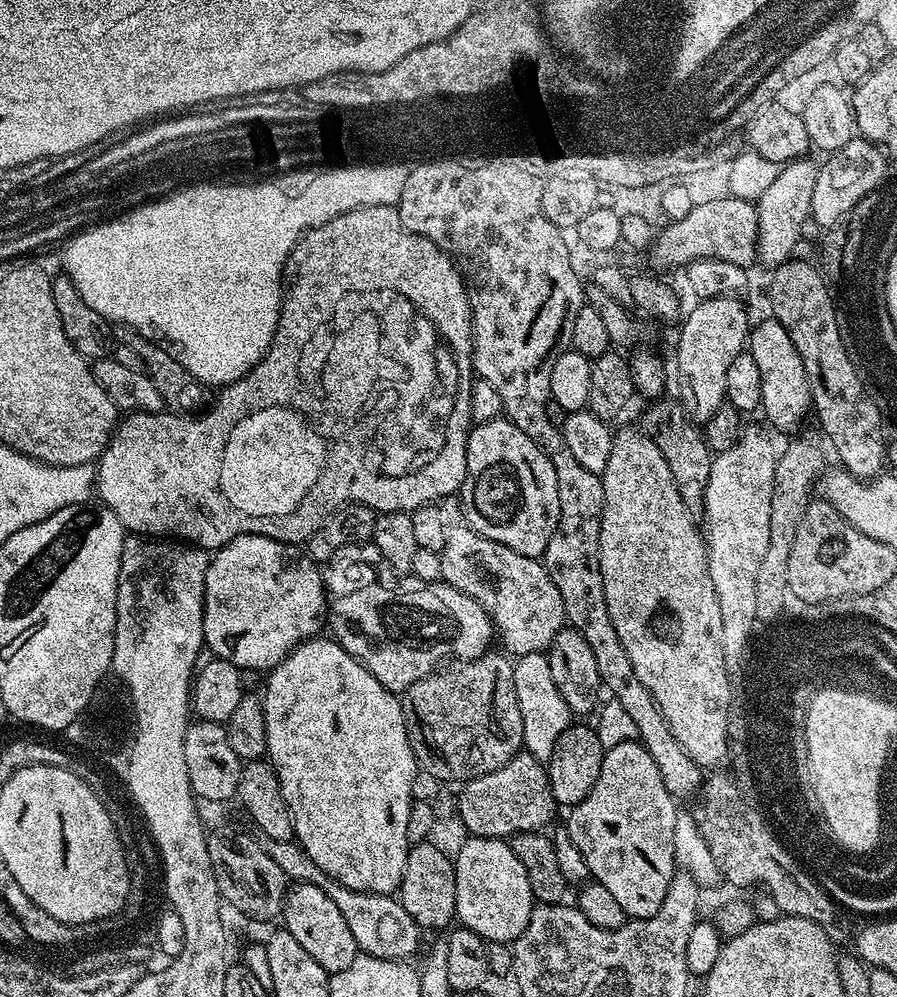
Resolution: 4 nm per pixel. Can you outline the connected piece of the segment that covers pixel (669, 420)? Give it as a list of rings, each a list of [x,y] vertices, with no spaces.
[[[660,398],[644,412],[642,431],[649,436],[662,450],[662,458],[666,458],[666,466],[670,466],[670,474],[674,474],[674,482],[678,486],[678,494],[682,494],[682,502],[686,510],[694,518],[703,517],[704,495],[706,482],[710,482],[710,466],[712,465],[713,451],[704,441],[701,429],[686,414],[684,405],[679,399]]]

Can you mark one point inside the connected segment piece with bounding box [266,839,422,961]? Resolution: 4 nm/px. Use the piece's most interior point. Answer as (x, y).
(382, 929)

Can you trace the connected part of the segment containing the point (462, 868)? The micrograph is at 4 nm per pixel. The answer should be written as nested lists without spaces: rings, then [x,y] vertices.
[[[469,835],[468,841],[454,852],[456,865],[456,920],[486,942],[511,945],[526,930],[530,914],[534,907],[530,878],[526,878],[526,869],[518,862],[511,843],[507,839],[494,836]]]

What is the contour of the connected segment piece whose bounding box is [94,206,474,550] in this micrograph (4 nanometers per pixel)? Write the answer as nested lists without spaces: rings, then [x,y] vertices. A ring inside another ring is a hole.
[[[356,206],[356,207],[353,207],[353,208],[352,208],[352,209],[351,209],[351,210],[344,210],[344,211],[341,211],[341,213],[340,213],[340,215],[339,215],[339,216],[336,216],[336,217],[334,217],[334,218],[333,218],[333,219],[332,219],[332,220],[330,220],[330,221],[328,221],[328,222],[326,222],[326,223],[325,223],[325,224],[324,224],[324,225],[323,225],[323,227],[315,227],[315,228],[313,228],[313,229],[312,229],[312,230],[311,230],[311,231],[308,231],[308,232],[305,232],[305,233],[304,233],[304,235],[303,235],[303,236],[301,236],[301,237],[300,237],[300,241],[299,241],[299,242],[298,242],[298,243],[296,243],[296,245],[294,245],[294,247],[293,247],[293,248],[292,248],[292,253],[290,253],[290,254],[289,254],[289,256],[288,256],[288,261],[286,261],[286,263],[285,263],[285,264],[284,264],[284,275],[283,275],[283,277],[282,277],[282,303],[281,303],[281,306],[280,306],[280,325],[279,325],[279,326],[278,326],[278,327],[276,327],[276,333],[275,333],[275,334],[274,334],[274,338],[273,338],[273,339],[272,339],[272,345],[271,345],[271,346],[270,346],[270,347],[269,347],[269,348],[268,348],[268,352],[267,352],[267,353],[266,353],[266,354],[265,354],[265,356],[263,356],[263,357],[262,357],[262,359],[261,359],[261,360],[259,360],[259,362],[258,362],[258,363],[256,363],[256,365],[254,365],[254,367],[253,367],[253,368],[251,368],[251,369],[250,369],[250,371],[249,371],[249,372],[248,372],[248,373],[247,373],[247,374],[245,374],[245,376],[243,376],[243,377],[242,377],[242,378],[238,378],[238,379],[237,379],[237,380],[236,380],[236,381],[235,381],[235,382],[233,382],[233,384],[225,384],[225,385],[223,385],[223,387],[221,387],[221,388],[220,388],[220,389],[219,389],[219,392],[220,392],[220,397],[218,397],[218,398],[217,398],[217,400],[216,400],[216,401],[214,401],[214,402],[213,402],[213,404],[212,404],[212,409],[210,409],[210,410],[209,410],[209,412],[208,412],[208,420],[191,420],[191,418],[190,418],[190,417],[188,417],[188,416],[191,416],[191,415],[188,415],[188,414],[181,414],[181,413],[180,413],[180,412],[179,412],[179,411],[176,411],[176,410],[165,410],[165,411],[162,411],[162,412],[130,412],[130,413],[127,413],[127,415],[125,415],[125,416],[124,416],[124,417],[123,417],[123,419],[121,419],[121,420],[120,420],[120,421],[119,421],[119,423],[117,423],[117,425],[116,425],[116,431],[115,431],[115,432],[113,432],[113,434],[112,434],[112,441],[110,441],[110,442],[109,442],[109,444],[108,444],[108,445],[107,445],[107,446],[106,446],[106,450],[105,450],[105,451],[104,451],[104,453],[103,453],[103,454],[102,454],[102,455],[100,455],[100,458],[99,458],[99,460],[97,460],[97,461],[95,461],[95,464],[94,464],[94,467],[95,467],[95,470],[96,470],[96,486],[95,486],[95,489],[94,489],[94,492],[95,492],[95,495],[96,495],[96,496],[98,496],[98,495],[99,495],[99,494],[100,494],[100,493],[101,493],[101,492],[104,492],[104,480],[108,480],[108,492],[120,492],[120,504],[111,504],[111,505],[110,505],[110,506],[109,506],[109,507],[107,507],[107,508],[109,508],[109,510],[113,510],[113,508],[116,508],[116,511],[115,511],[115,512],[114,512],[114,513],[113,513],[113,514],[114,514],[114,515],[116,515],[116,517],[117,517],[117,518],[118,518],[118,522],[119,522],[119,523],[120,523],[120,524],[121,524],[121,526],[122,526],[122,527],[124,527],[124,528],[125,528],[125,529],[126,529],[126,530],[127,530],[127,531],[128,531],[128,532],[129,532],[129,533],[132,533],[132,534],[139,534],[139,535],[141,535],[141,536],[143,536],[143,537],[147,537],[147,538],[148,538],[148,537],[152,537],[152,538],[175,538],[175,539],[176,539],[176,540],[177,540],[177,541],[181,541],[181,542],[187,542],[187,543],[188,543],[188,544],[190,544],[190,545],[195,545],[195,546],[196,546],[196,547],[198,547],[198,548],[202,548],[202,549],[205,549],[205,550],[215,550],[215,549],[217,549],[217,548],[221,548],[221,546],[222,546],[222,545],[224,545],[224,544],[228,544],[228,543],[229,543],[229,542],[231,542],[231,540],[233,540],[233,539],[234,539],[234,538],[238,538],[238,537],[239,537],[239,536],[265,536],[265,537],[266,537],[266,538],[270,538],[270,539],[271,539],[271,540],[277,540],[277,541],[278,541],[278,542],[282,542],[282,543],[283,543],[283,544],[295,544],[295,545],[297,545],[297,546],[300,546],[300,545],[303,545],[303,544],[304,544],[304,543],[305,543],[305,542],[307,542],[307,540],[308,540],[308,539],[309,539],[309,538],[310,538],[310,537],[311,537],[311,536],[312,536],[312,535],[313,535],[313,534],[314,534],[314,530],[318,530],[318,529],[319,529],[319,528],[320,528],[320,527],[321,527],[321,526],[322,526],[322,525],[324,525],[324,522],[325,522],[325,520],[327,520],[327,519],[328,519],[328,517],[329,517],[329,516],[331,516],[331,515],[332,515],[332,513],[333,513],[333,512],[335,512],[335,511],[336,511],[336,509],[337,509],[337,508],[343,508],[343,507],[344,507],[344,505],[346,505],[346,504],[364,504],[364,505],[366,505],[366,507],[367,507],[367,508],[371,508],[371,509],[372,509],[372,511],[373,511],[373,512],[375,512],[375,513],[377,513],[377,514],[379,514],[379,513],[382,513],[382,512],[395,512],[395,511],[398,511],[398,512],[406,512],[406,513],[409,513],[409,514],[411,514],[411,512],[413,512],[413,511],[414,511],[414,509],[416,509],[416,508],[421,508],[421,507],[422,507],[422,505],[423,505],[423,504],[430,504],[430,503],[433,503],[433,502],[440,502],[440,501],[443,501],[443,499],[442,499],[442,498],[443,498],[443,496],[452,496],[452,497],[455,497],[455,496],[456,496],[456,495],[457,495],[457,493],[459,493],[459,491],[460,491],[460,487],[462,487],[462,485],[464,485],[464,479],[465,479],[465,478],[466,478],[466,442],[467,442],[467,441],[468,441],[468,433],[469,433],[469,431],[470,431],[470,429],[471,429],[471,428],[472,428],[472,427],[473,427],[473,424],[474,424],[474,421],[473,421],[473,418],[472,418],[472,411],[471,411],[471,410],[470,410],[470,394],[471,394],[471,393],[472,393],[472,388],[471,388],[471,385],[468,385],[468,383],[471,383],[471,382],[472,382],[472,380],[473,380],[473,378],[474,378],[474,369],[473,369],[473,366],[472,366],[472,311],[471,311],[471,310],[470,310],[470,302],[469,302],[469,301],[468,301],[468,290],[467,290],[467,288],[465,288],[465,286],[464,286],[464,278],[463,278],[463,276],[461,276],[461,274],[460,274],[460,269],[459,269],[459,268],[457,268],[457,267],[456,267],[456,263],[455,263],[455,262],[453,262],[453,260],[452,260],[452,257],[451,257],[451,256],[447,256],[447,255],[446,255],[446,253],[445,253],[445,252],[443,252],[443,250],[441,250],[441,248],[440,248],[440,247],[439,247],[439,246],[437,246],[437,244],[435,244],[435,243],[434,243],[434,242],[430,242],[430,238],[426,238],[426,237],[425,237],[425,236],[420,236],[420,235],[419,235],[419,234],[417,234],[417,232],[407,232],[407,231],[406,231],[406,230],[405,230],[405,229],[404,229],[404,227],[402,227],[402,226],[401,226],[401,225],[400,225],[400,214],[399,214],[399,211],[397,211],[397,209],[396,209],[396,208],[395,208],[395,207],[392,207],[392,208],[388,208],[388,209],[384,209],[384,208],[372,208],[372,209],[368,209],[368,206]],[[351,232],[357,232],[357,234],[358,234],[358,235],[360,235],[360,236],[364,236],[364,235],[368,235],[368,236],[372,236],[372,235],[376,235],[376,236],[388,236],[388,240],[389,240],[389,242],[390,242],[390,243],[392,243],[392,244],[396,244],[396,280],[395,280],[395,279],[394,279],[394,286],[393,286],[393,287],[392,287],[392,288],[391,288],[391,290],[390,290],[390,291],[389,291],[389,293],[388,293],[388,294],[380,294],[380,304],[378,304],[378,308],[382,308],[382,320],[384,320],[384,328],[386,328],[386,334],[382,334],[382,336],[360,336],[360,346],[358,346],[358,348],[356,348],[356,350],[354,350],[354,352],[352,352],[352,354],[354,354],[354,356],[352,356],[352,358],[350,358],[350,360],[346,360],[346,361],[344,361],[344,362],[341,362],[341,359],[342,359],[342,356],[341,356],[341,354],[335,354],[335,353],[334,353],[334,351],[333,351],[333,348],[334,348],[334,340],[328,340],[328,338],[326,338],[326,336],[320,336],[320,335],[318,335],[318,333],[317,333],[317,332],[319,332],[319,330],[321,330],[321,329],[323,329],[323,324],[322,324],[322,321],[323,321],[323,320],[324,320],[324,314],[321,314],[321,310],[322,310],[322,308],[328,308],[328,302],[330,302],[330,306],[352,306],[352,304],[354,304],[354,302],[352,302],[352,296],[354,296],[354,294],[348,294],[348,290],[350,290],[350,288],[368,288],[368,287],[369,287],[369,286],[371,286],[371,287],[372,287],[372,288],[374,288],[374,286],[378,286],[378,282],[379,282],[379,280],[384,280],[384,279],[385,279],[385,276],[386,276],[386,274],[384,274],[384,272],[383,272],[383,270],[382,270],[382,269],[380,269],[380,268],[379,268],[379,266],[378,266],[378,265],[376,265],[376,264],[372,264],[372,262],[368,262],[368,263],[365,263],[365,264],[363,264],[363,266],[361,266],[361,268],[356,268],[356,264],[348,264],[348,256],[349,256],[349,254],[350,254],[350,253],[354,253],[354,255],[356,255],[356,256],[366,256],[366,252],[365,252],[365,249],[364,249],[364,248],[363,248],[363,247],[360,247],[360,246],[356,246],[356,247],[353,247],[353,248],[351,248],[351,247],[349,247],[349,245],[344,245],[344,243],[346,243],[346,242],[347,242],[347,240],[348,240],[348,235],[350,235],[350,234],[351,234]],[[419,311],[420,311],[420,312],[456,312],[456,345],[454,345],[454,344],[448,344],[448,336],[447,336],[447,334],[446,334],[446,333],[444,333],[444,332],[440,332],[440,328],[439,328],[439,326],[438,326],[438,325],[436,325],[436,324],[435,324],[435,322],[434,322],[434,321],[432,321],[432,320],[431,320],[431,318],[430,318],[430,317],[428,317],[428,316],[423,316],[423,314],[422,314],[422,313],[420,313],[420,312],[419,312]],[[298,374],[300,374],[300,380],[298,380],[298,386],[294,386],[294,388],[296,388],[296,390],[294,390],[294,392],[292,392],[292,380],[294,380],[294,378],[292,378],[292,376],[296,376],[296,378],[298,378]],[[415,451],[416,451],[416,461],[412,461],[412,460],[408,460],[408,456],[410,456],[410,455],[412,455],[412,454],[413,454],[413,453],[414,453],[414,452],[415,452]],[[112,480],[120,480],[120,484],[132,484],[132,492],[128,492],[128,488],[112,488]]]

